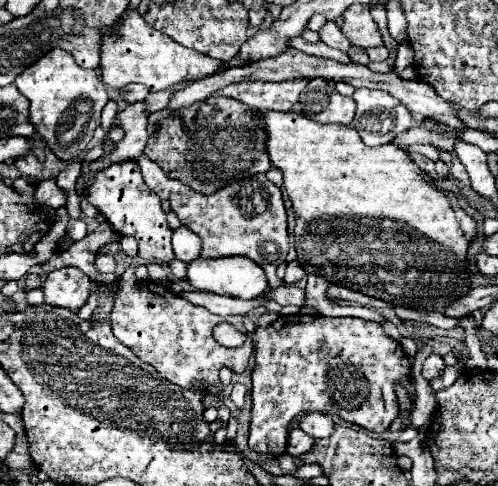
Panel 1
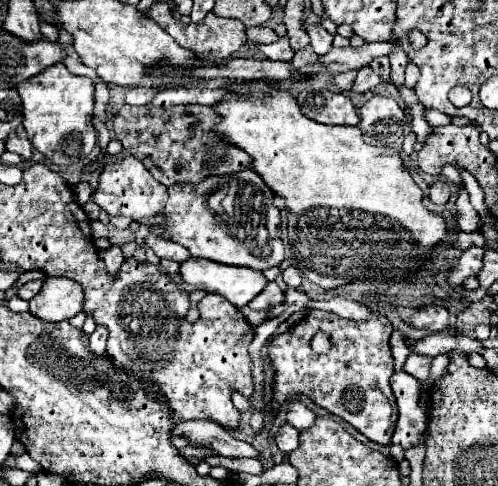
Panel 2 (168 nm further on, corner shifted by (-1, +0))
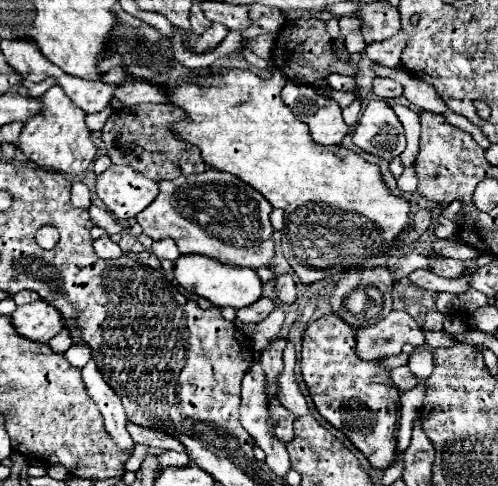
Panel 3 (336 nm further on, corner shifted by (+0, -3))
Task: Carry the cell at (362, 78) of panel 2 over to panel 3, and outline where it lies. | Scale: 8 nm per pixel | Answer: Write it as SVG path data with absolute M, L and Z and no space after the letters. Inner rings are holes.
M356 99L350 107L346 107L344 111L344 121L348 123L348 133L352 133L354 131L354 127L356 127L356 123L358 123L358 113L360 113L360 99Z

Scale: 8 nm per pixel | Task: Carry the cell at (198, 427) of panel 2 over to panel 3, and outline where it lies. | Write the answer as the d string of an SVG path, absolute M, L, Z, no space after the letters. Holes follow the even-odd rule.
M128 423L126 427L128 427L128 433L132 435L134 443L148 445L148 447L160 447L160 449L172 449L172 451L184 451L184 447L180 447L180 441L176 437L164 435L164 433L156 431L156 429L132 425L132 423Z

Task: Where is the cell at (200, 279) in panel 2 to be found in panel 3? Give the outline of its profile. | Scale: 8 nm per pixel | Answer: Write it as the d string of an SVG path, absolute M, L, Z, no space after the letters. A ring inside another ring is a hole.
M180 255L174 261L174 279L186 289L196 293L198 297L208 299L216 307L232 307L242 309L262 297L262 281L254 269L234 267L232 263L222 263L204 255Z

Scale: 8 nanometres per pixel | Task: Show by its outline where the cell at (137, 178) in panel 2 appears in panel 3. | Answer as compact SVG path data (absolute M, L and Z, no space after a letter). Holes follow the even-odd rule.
M112 165L96 181L98 197L120 221L136 217L156 199L156 191L158 183L122 165Z

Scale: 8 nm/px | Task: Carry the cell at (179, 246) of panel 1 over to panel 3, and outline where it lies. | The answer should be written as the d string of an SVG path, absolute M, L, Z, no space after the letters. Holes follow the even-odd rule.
M162 239L162 241L156 241L152 245L152 253L158 257L158 259L170 259L170 261L176 261L180 257L180 251L176 247L176 243L172 239Z

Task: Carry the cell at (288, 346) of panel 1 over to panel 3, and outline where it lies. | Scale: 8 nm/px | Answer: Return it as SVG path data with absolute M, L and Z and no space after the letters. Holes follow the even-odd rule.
M324 315L310 323L302 343L302 375L308 385L308 391L314 399L318 413L338 431L342 431L354 447L366 455L374 469L386 469L396 461L398 451L398 427L400 427L400 391L388 383L388 371L380 369L380 363L362 363L356 359L356 329L344 323L338 315Z

